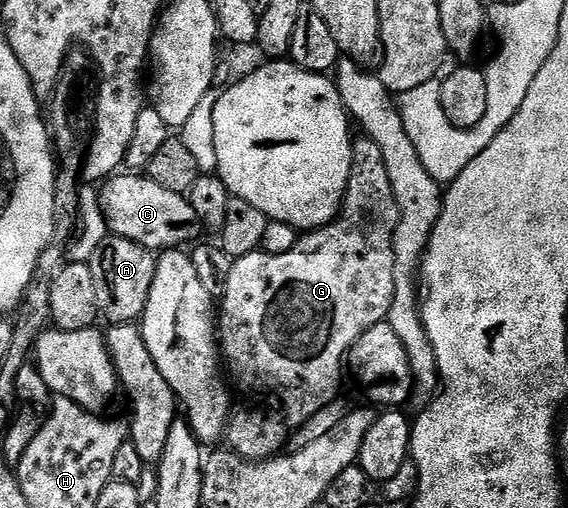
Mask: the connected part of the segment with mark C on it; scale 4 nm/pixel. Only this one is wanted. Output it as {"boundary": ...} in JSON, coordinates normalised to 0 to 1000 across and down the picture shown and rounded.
{"boundary":[[[206,343],[180,368],[174,386],[194,463],[227,469],[268,492],[315,492],[335,472],[350,472],[354,443],[335,392],[280,366],[257,344]]]}

